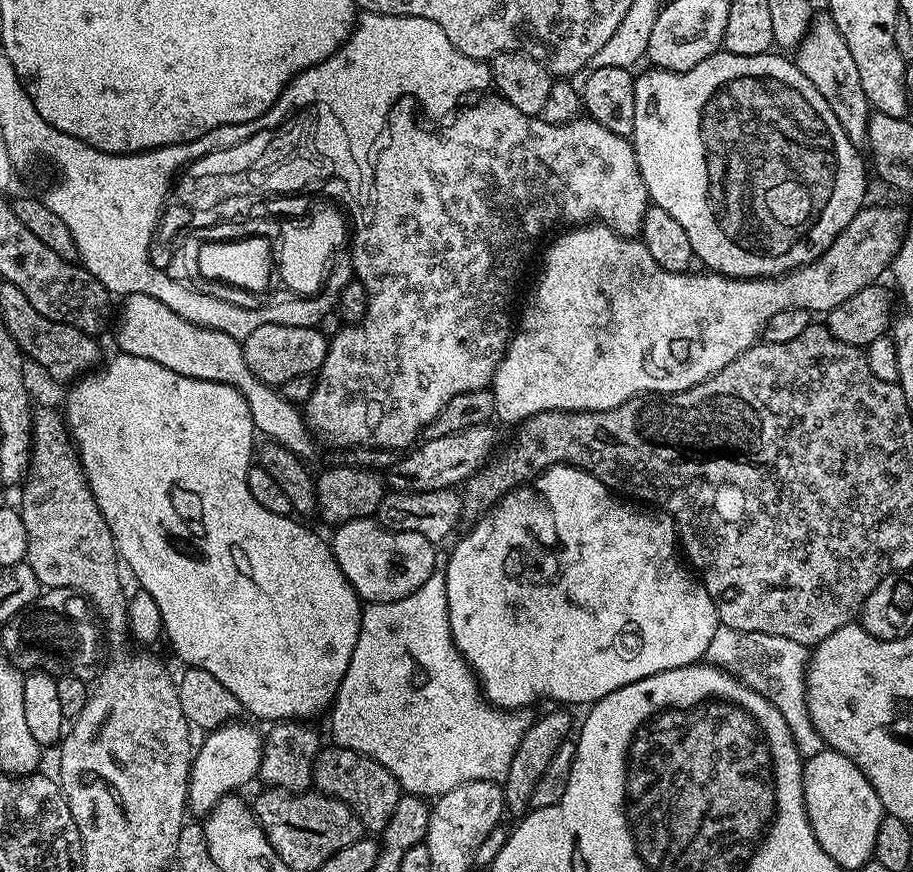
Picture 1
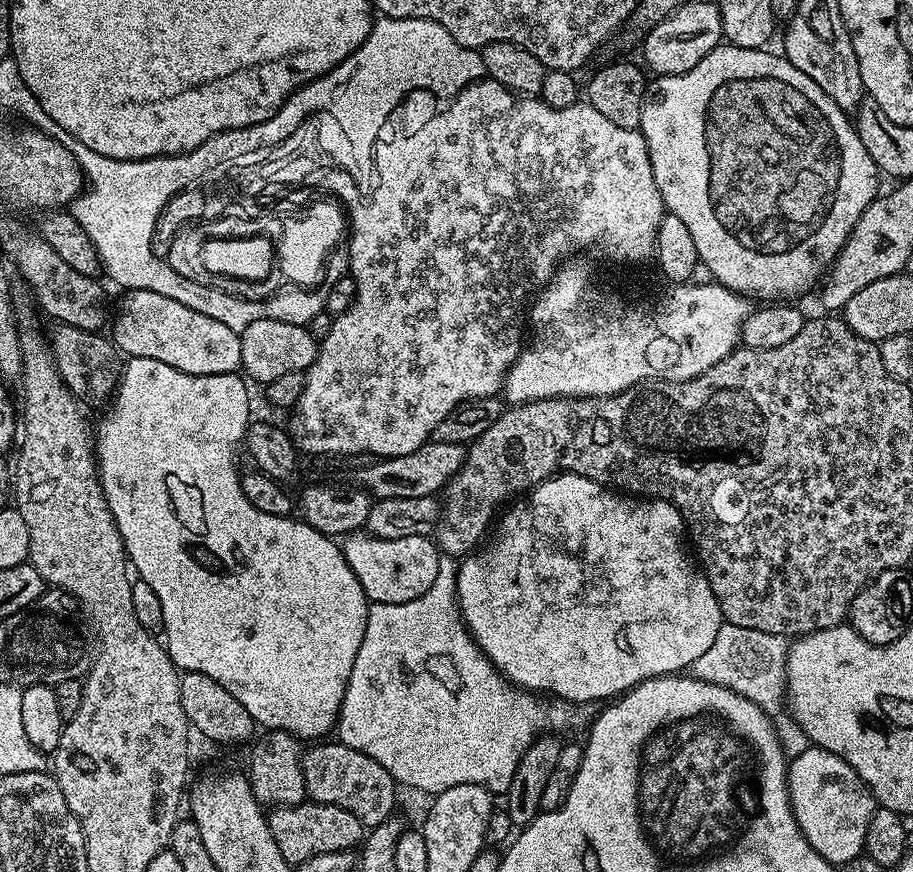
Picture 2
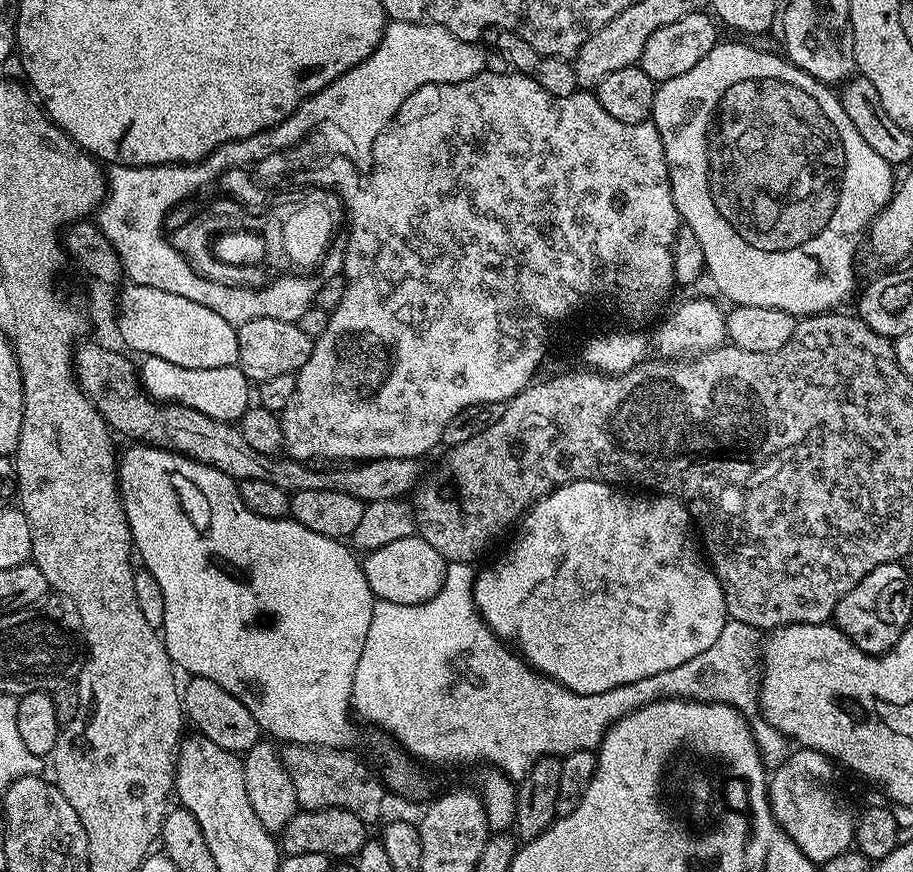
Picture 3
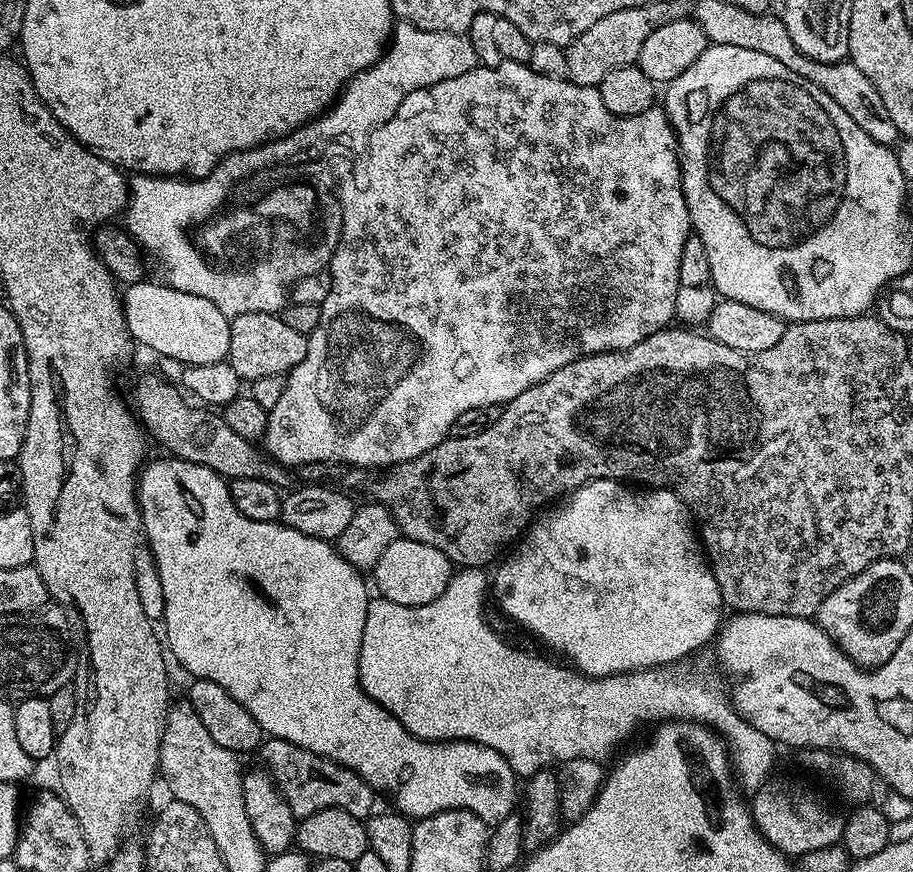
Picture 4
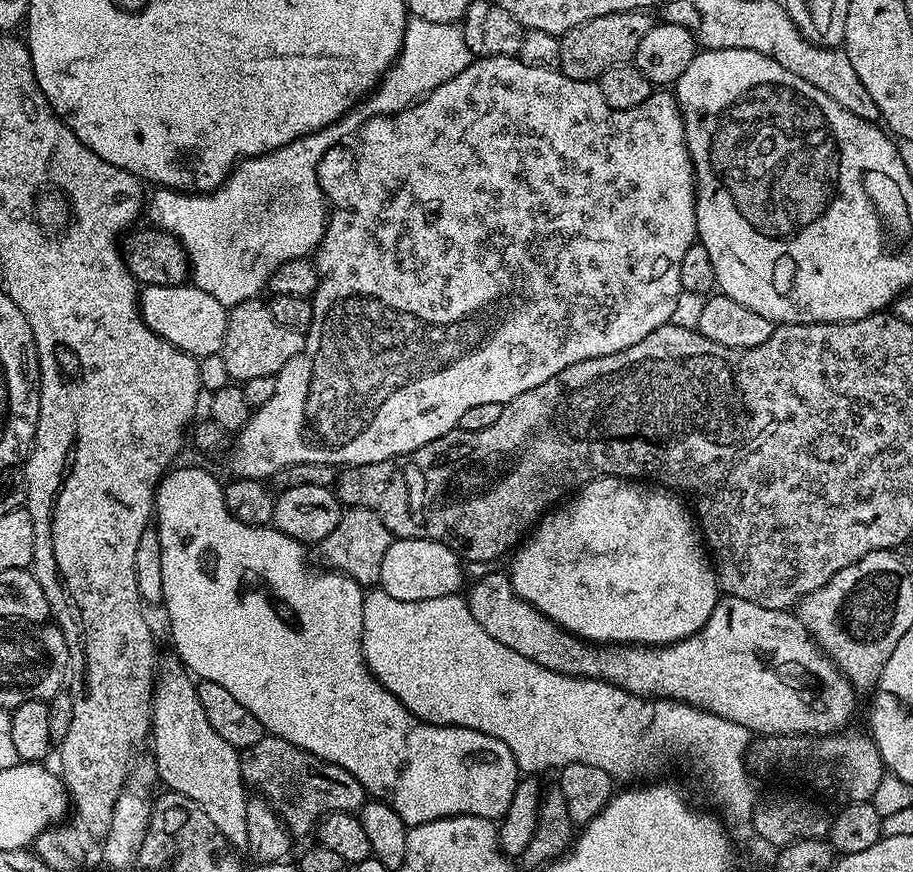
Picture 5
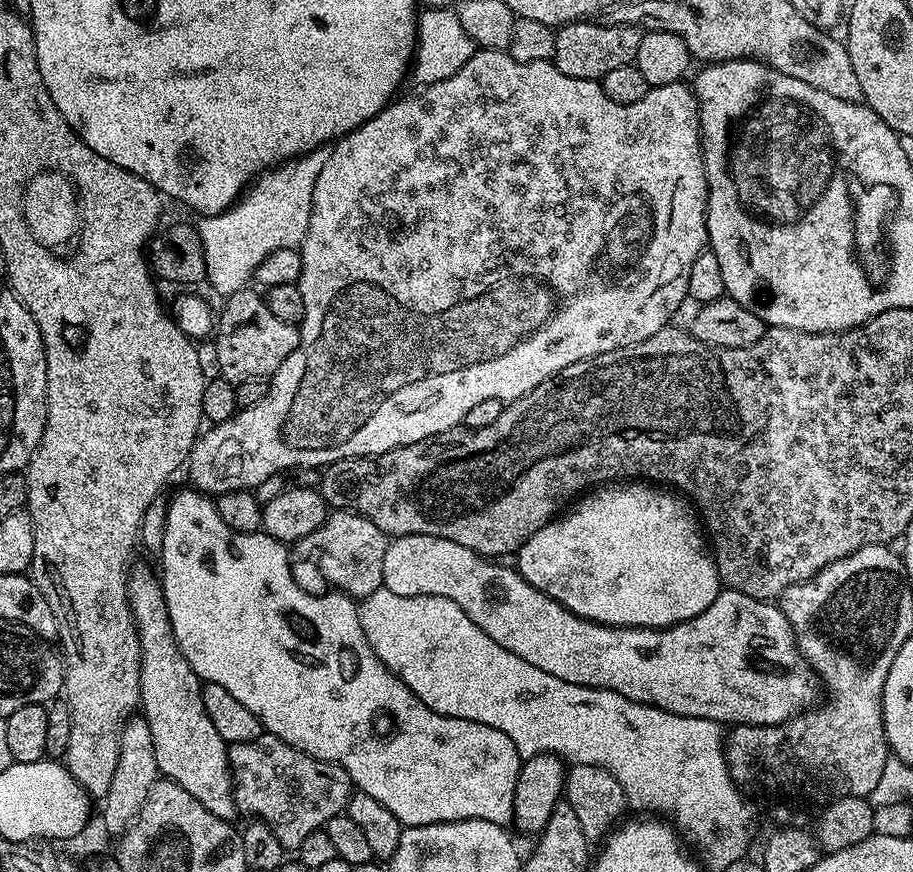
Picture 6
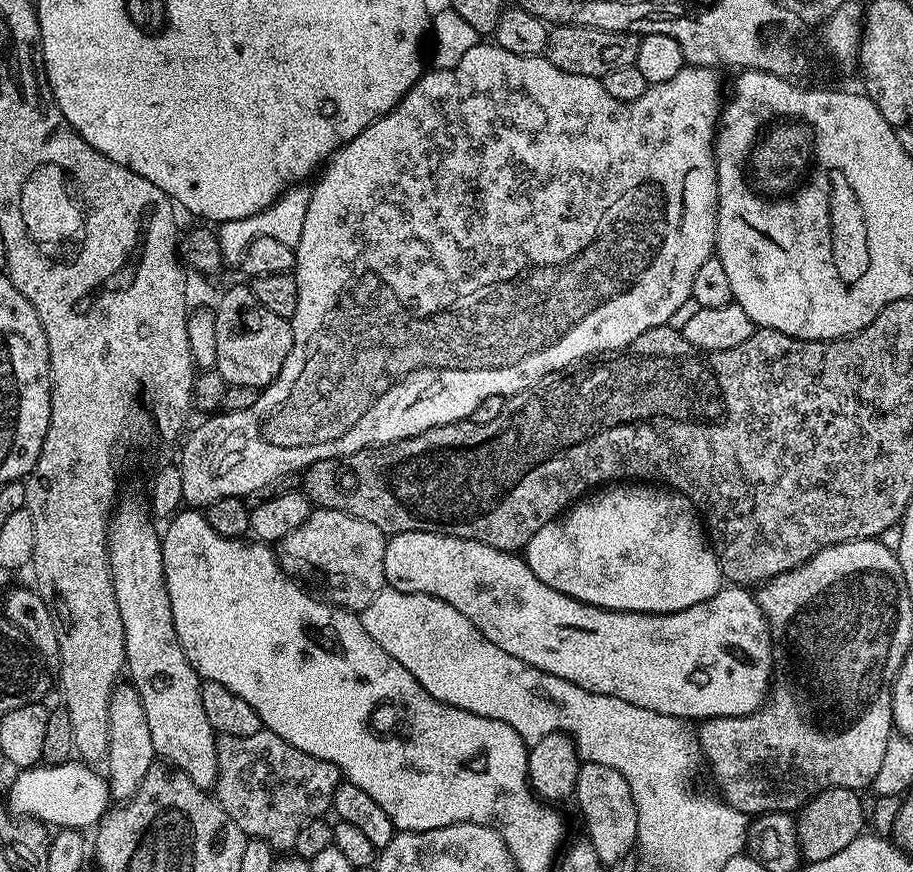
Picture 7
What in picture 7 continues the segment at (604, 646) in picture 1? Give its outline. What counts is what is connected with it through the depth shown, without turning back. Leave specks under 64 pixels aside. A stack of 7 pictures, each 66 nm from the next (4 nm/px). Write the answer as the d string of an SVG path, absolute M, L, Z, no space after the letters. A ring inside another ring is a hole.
M608 486L581 498L566 514L542 526L542 530L530 538L522 555L532 573L546 582L546 586L583 604L615 612L686 610L714 598L722 587L720 560L691 498L660 486Z

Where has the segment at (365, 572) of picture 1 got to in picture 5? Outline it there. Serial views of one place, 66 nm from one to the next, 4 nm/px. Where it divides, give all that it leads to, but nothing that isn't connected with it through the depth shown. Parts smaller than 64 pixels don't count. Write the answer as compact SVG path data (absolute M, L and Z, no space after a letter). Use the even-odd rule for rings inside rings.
M393 539L386 550L386 558L382 558L382 574L379 587L390 598L398 598L402 602L418 602L426 598L442 598L459 593L460 583L464 580L462 561L454 550L447 548L440 540L401 540Z

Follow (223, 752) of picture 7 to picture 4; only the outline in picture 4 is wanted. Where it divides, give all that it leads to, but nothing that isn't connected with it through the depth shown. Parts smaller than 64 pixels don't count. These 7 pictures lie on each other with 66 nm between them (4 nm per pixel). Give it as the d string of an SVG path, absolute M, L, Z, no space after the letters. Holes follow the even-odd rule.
M265 739L258 749L258 756L264 759L263 767L272 775L273 782L297 818L318 814L318 810L337 808L346 810L346 814L354 814L354 818L367 821L377 807L377 793L357 772L302 746L294 746L294 742Z

